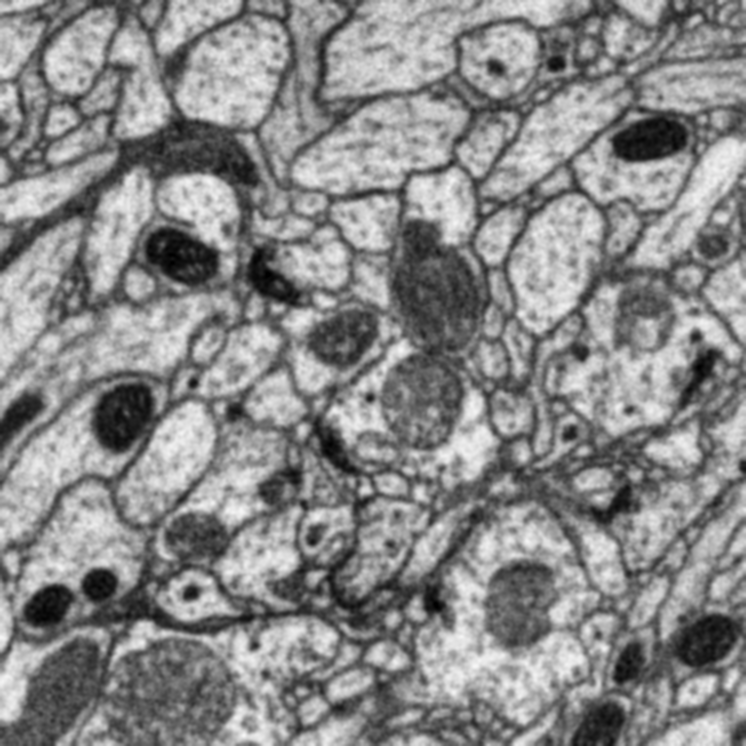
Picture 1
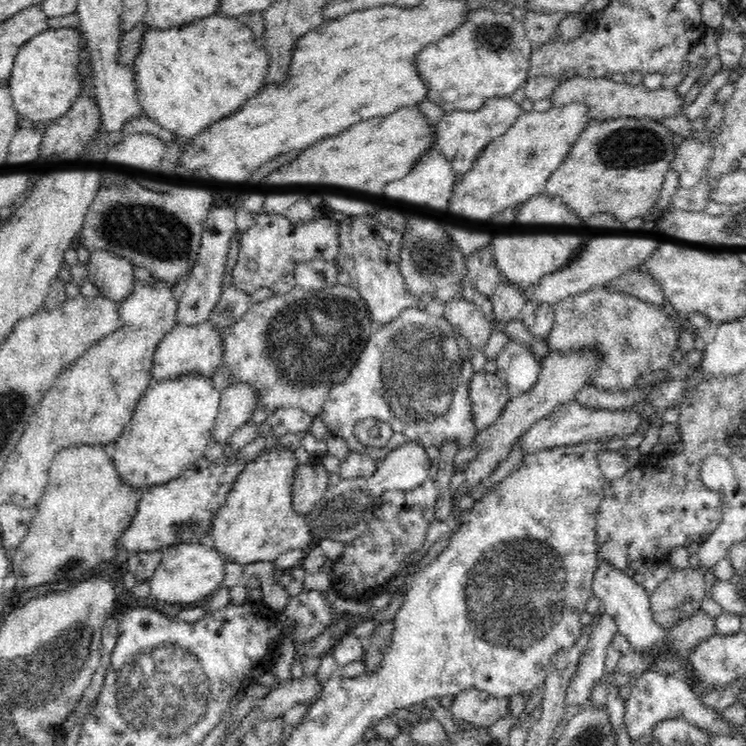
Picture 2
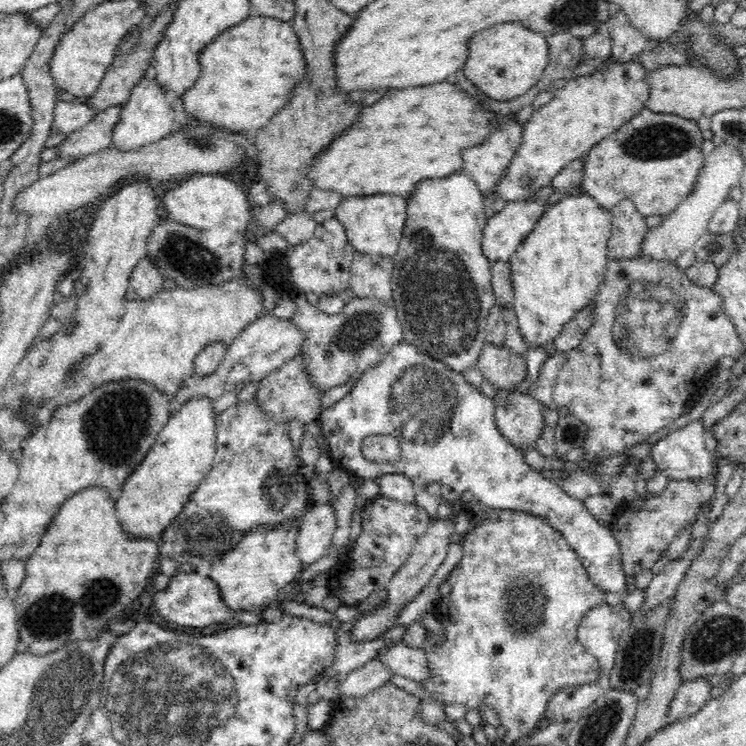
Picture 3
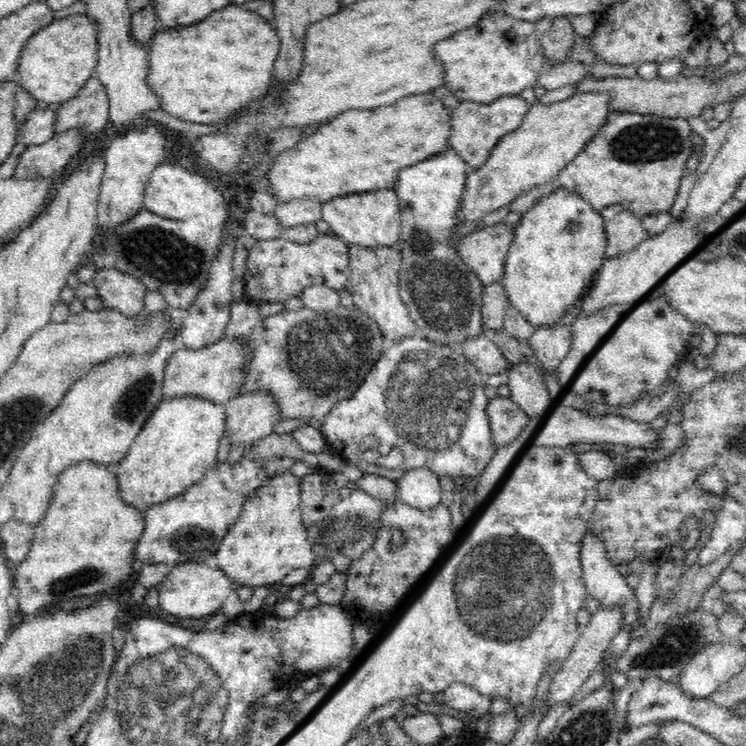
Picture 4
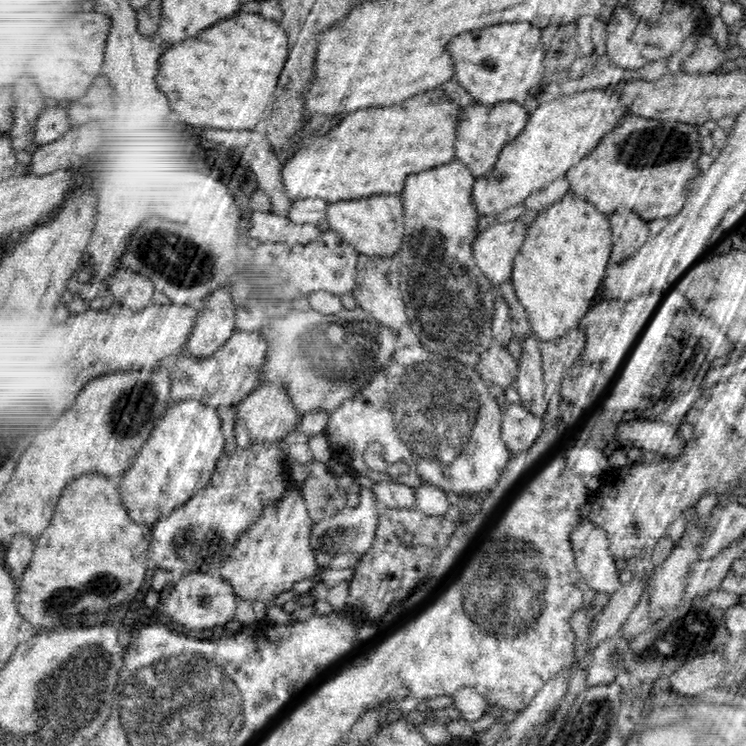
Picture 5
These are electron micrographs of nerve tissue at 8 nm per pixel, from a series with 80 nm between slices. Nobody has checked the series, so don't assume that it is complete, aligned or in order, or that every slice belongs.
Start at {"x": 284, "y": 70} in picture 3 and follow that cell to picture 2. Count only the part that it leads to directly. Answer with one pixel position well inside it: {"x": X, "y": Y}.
{"x": 185, "y": 78}

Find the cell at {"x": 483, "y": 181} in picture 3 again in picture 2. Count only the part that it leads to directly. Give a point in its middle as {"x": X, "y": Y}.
{"x": 461, "y": 136}

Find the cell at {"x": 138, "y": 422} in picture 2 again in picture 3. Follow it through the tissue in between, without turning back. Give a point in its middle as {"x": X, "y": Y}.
{"x": 181, "y": 459}

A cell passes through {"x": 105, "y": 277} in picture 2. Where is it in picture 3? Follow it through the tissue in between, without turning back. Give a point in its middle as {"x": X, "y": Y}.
{"x": 147, "y": 281}

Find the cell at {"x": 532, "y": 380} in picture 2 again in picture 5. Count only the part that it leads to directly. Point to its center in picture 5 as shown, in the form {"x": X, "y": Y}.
{"x": 531, "y": 385}

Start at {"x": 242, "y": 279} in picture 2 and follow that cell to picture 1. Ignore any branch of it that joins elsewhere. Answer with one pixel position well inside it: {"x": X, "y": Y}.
{"x": 324, "y": 261}

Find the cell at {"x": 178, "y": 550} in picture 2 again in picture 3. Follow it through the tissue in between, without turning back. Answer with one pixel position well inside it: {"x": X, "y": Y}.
{"x": 190, "y": 601}

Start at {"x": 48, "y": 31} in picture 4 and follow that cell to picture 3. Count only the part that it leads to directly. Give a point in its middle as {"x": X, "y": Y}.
{"x": 80, "y": 61}

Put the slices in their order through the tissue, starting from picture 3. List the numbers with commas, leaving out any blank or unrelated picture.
3, 1, 5, 4, 2

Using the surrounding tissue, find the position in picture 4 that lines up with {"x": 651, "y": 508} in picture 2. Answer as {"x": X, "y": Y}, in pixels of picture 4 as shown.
{"x": 642, "y": 509}

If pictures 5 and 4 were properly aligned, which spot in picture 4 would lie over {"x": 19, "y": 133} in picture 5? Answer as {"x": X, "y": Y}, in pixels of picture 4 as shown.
{"x": 19, "y": 133}

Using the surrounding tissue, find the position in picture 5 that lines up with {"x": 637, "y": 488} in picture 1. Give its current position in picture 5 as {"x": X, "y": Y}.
{"x": 625, "y": 476}

